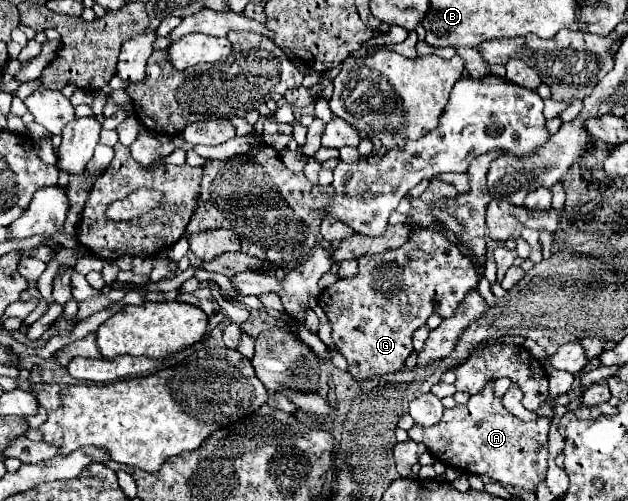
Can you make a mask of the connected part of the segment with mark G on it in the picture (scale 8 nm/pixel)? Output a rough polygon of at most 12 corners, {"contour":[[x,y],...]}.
{"contour":[[435,230],[359,258],[319,294],[365,380],[403,368],[413,330],[479,276]]}

